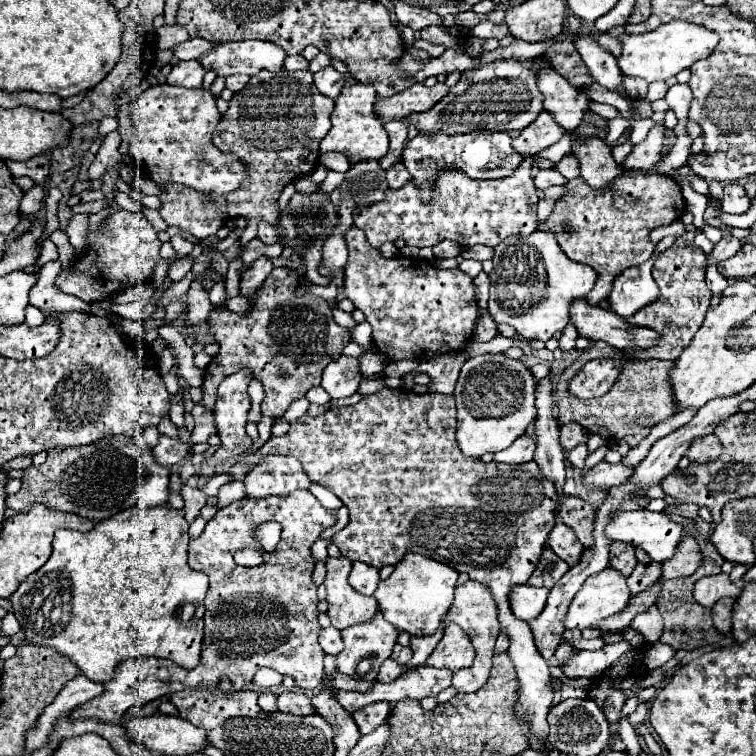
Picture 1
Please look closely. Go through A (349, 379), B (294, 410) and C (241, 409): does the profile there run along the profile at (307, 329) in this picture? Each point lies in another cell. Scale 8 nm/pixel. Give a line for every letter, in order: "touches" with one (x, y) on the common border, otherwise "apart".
A: touches (326, 366)
B: touches (291, 403)
C: touches (227, 377)

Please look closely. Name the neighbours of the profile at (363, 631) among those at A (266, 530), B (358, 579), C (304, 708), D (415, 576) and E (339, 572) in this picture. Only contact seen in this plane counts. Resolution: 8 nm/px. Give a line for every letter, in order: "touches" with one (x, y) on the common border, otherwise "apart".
A: apart
B: apart
C: apart
D: touches (387, 621)
E: touches (360, 622)

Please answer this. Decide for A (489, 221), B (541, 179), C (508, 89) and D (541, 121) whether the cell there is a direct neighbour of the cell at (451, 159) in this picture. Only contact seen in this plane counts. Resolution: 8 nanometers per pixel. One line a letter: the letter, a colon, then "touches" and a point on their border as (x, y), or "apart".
A: touches (464, 173)
B: apart
C: touches (468, 132)
D: touches (515, 148)

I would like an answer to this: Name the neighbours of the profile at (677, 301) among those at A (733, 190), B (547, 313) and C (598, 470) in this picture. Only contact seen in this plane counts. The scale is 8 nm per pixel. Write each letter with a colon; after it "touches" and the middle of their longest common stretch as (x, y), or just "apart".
A: apart
B: apart
C: apart

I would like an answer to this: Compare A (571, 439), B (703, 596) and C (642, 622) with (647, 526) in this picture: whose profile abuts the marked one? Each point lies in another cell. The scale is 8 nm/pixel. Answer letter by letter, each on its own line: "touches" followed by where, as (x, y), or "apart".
A: apart
B: apart
C: apart

